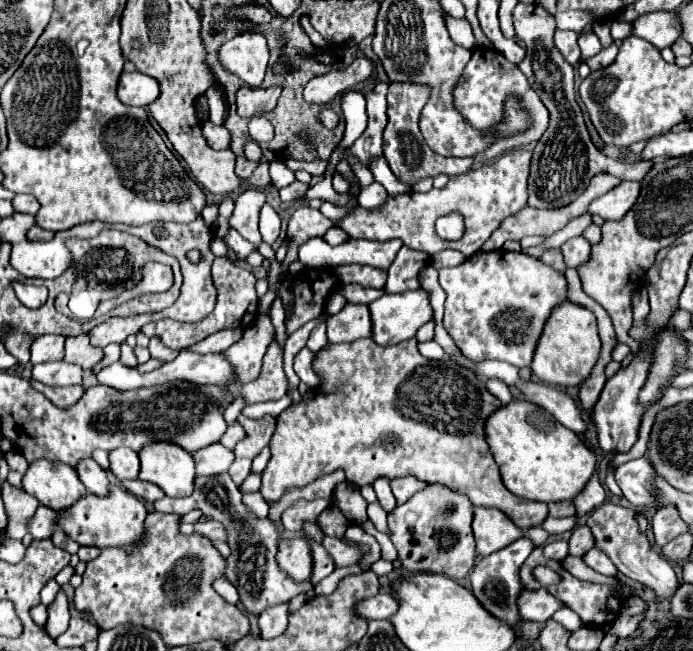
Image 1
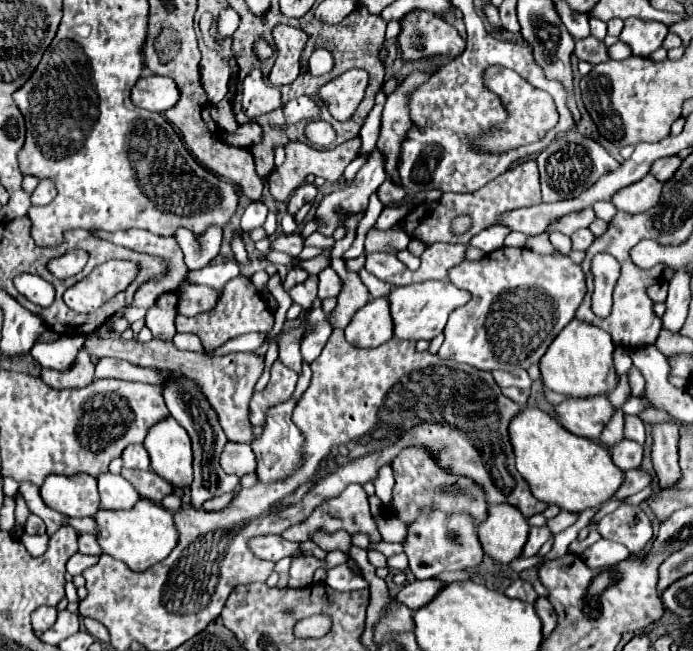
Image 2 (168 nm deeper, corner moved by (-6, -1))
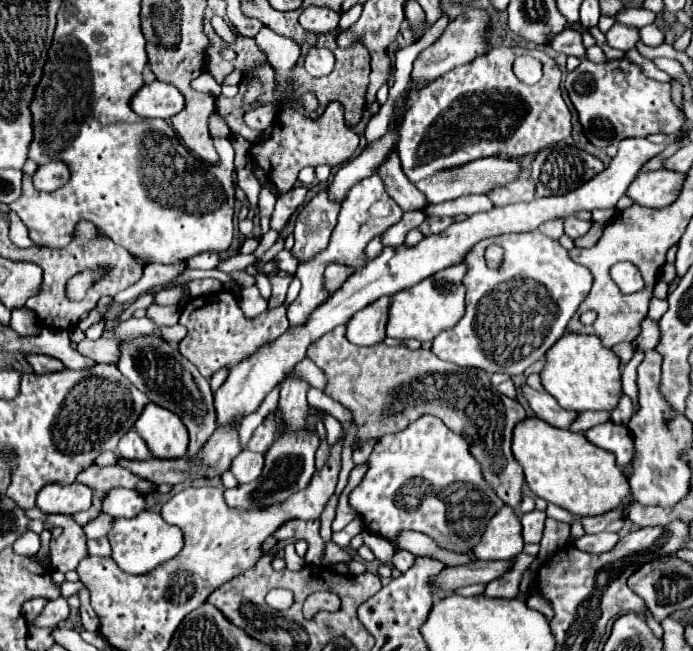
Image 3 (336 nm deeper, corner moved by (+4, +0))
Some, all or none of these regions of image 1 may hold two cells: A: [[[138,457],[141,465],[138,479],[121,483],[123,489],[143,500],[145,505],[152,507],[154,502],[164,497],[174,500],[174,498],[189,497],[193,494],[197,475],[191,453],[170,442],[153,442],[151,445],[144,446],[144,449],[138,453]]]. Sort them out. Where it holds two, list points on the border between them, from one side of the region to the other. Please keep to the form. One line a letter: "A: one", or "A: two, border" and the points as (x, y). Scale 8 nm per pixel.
A: two, border (138, 479), (158, 486), (166, 496)

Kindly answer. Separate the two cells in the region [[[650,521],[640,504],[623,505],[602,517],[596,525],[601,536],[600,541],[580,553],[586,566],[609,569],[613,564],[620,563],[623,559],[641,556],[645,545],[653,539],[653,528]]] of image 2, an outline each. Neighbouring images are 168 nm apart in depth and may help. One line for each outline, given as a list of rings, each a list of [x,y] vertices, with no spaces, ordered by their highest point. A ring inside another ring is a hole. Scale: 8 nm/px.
[[[630,504],[602,517],[596,526],[601,538],[621,543],[635,557],[641,556],[645,545],[653,539],[650,521],[640,504]]]
[[[603,538],[580,554],[586,562],[586,566],[603,569],[609,569],[613,564],[632,557],[626,546]]]

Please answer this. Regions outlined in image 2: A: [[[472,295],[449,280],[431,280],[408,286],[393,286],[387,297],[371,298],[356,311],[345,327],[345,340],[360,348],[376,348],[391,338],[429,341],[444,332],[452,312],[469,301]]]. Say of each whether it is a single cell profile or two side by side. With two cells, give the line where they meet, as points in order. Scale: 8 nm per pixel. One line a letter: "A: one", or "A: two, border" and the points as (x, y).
A: two, border (387, 297), (391, 317), (393, 337)

